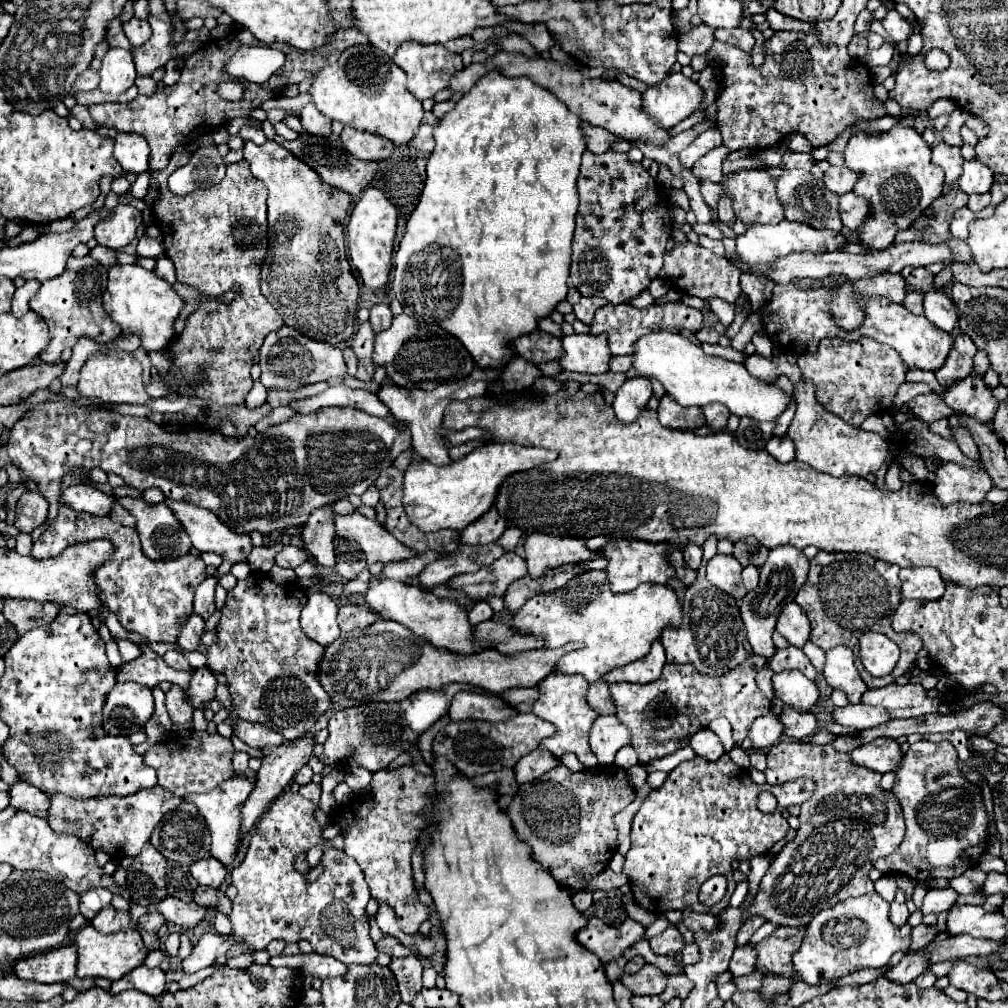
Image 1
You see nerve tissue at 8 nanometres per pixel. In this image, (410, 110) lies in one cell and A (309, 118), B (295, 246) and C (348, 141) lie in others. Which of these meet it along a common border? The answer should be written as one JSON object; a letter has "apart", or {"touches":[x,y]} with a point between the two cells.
{"A":{"touches":[321,111]},"B":"apart","C":{"touches":[372,133]}}

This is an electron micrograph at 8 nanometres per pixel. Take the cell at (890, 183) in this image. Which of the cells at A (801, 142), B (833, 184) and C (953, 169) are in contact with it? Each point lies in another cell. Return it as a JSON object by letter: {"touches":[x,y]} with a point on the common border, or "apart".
{"A":"apart","B":{"touches":[852,171]},"C":{"touches":[937,165]}}

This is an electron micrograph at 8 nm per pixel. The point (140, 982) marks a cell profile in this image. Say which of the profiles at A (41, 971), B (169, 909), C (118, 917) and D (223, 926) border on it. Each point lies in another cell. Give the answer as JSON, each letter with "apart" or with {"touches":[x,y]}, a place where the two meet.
{"A":"apart","B":"apart","C":"apart","D":"apart"}

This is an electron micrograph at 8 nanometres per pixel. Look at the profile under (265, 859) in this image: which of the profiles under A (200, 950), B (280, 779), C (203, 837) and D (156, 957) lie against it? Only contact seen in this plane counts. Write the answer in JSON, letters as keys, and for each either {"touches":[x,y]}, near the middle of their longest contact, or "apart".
{"A":{"touches":[235,938]},"B":{"touches":[268,808]},"C":"apart","D":"apart"}

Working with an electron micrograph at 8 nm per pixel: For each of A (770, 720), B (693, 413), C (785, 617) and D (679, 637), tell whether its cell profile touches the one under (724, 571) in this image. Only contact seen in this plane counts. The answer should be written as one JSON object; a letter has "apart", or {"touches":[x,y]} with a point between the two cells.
{"A":"apart","B":"apart","C":"apart","D":{"touches":[714,584]}}

